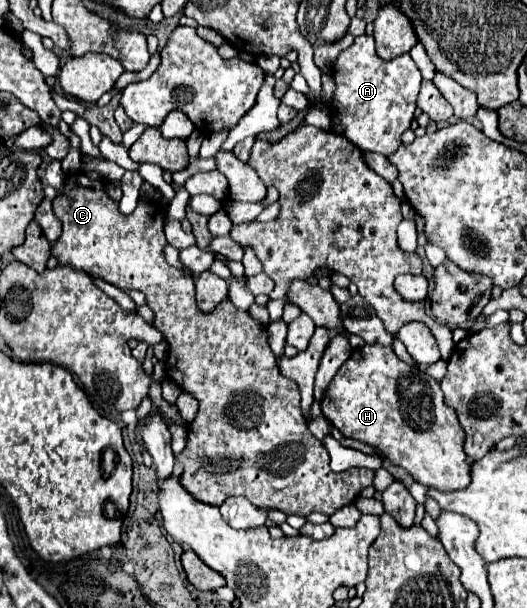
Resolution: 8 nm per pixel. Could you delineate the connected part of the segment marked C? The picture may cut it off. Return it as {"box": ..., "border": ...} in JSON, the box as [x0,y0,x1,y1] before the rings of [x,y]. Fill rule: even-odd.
{"box":[52,172,374,516],"border":[[[84,172],[68,174],[64,190],[52,200],[54,214],[62,222],[62,234],[52,246],[52,256],[58,258],[60,266],[84,270],[94,278],[102,278],[112,286],[128,292],[140,290],[146,296],[146,304],[154,310],[154,326],[162,330],[170,344],[166,358],[166,374],[182,390],[190,392],[200,400],[200,410],[194,422],[188,426],[188,442],[180,454],[182,462],[182,486],[194,494],[200,502],[220,506],[230,496],[244,496],[258,508],[278,508],[286,514],[308,516],[310,512],[332,514],[372,484],[374,470],[350,468],[346,472],[330,470],[330,456],[320,440],[316,440],[300,408],[300,392],[294,382],[284,378],[278,370],[276,358],[268,346],[266,326],[254,322],[248,312],[236,310],[230,300],[220,302],[214,312],[206,314],[198,310],[194,300],[194,280],[178,268],[172,268],[164,258],[164,208],[160,202],[138,198],[138,206],[132,214],[124,216],[118,202],[110,198],[102,180],[98,186]]]}

